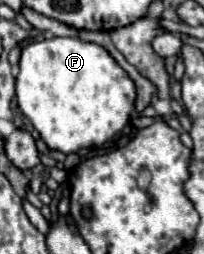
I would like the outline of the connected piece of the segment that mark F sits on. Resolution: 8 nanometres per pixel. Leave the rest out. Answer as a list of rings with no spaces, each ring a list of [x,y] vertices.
[[[50,37],[28,43],[20,53],[20,73],[16,77],[16,97],[24,117],[40,133],[40,139],[56,151],[76,153],[82,147],[102,145],[112,141],[128,123],[134,109],[134,83],[126,71],[96,43],[86,43],[74,37]]]

